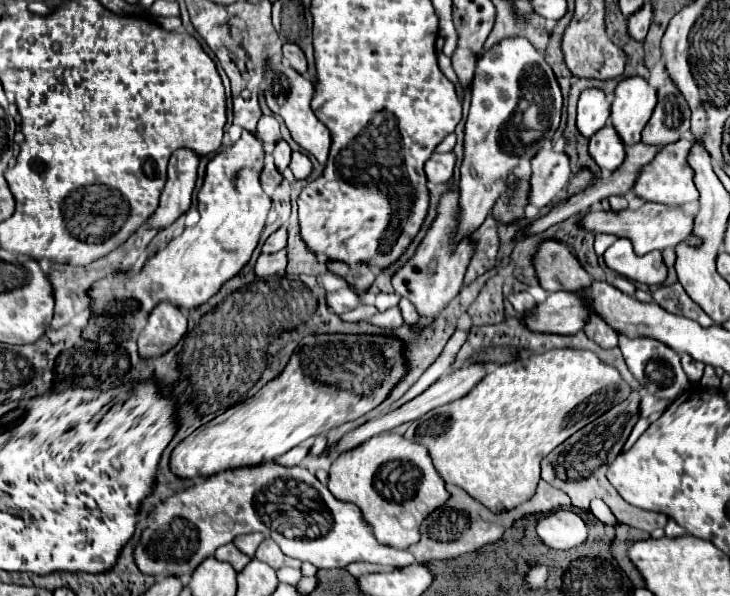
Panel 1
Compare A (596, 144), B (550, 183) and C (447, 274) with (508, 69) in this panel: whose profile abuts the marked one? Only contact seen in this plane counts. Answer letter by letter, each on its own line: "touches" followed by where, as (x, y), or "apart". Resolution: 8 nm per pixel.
A: apart
B: touches (538, 152)
C: touches (458, 211)

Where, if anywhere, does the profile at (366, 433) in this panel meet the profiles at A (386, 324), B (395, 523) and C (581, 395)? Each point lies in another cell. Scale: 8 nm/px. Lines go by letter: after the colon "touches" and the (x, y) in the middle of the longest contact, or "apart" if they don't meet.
A: apart
B: touches (362, 443)
C: touches (453, 400)

